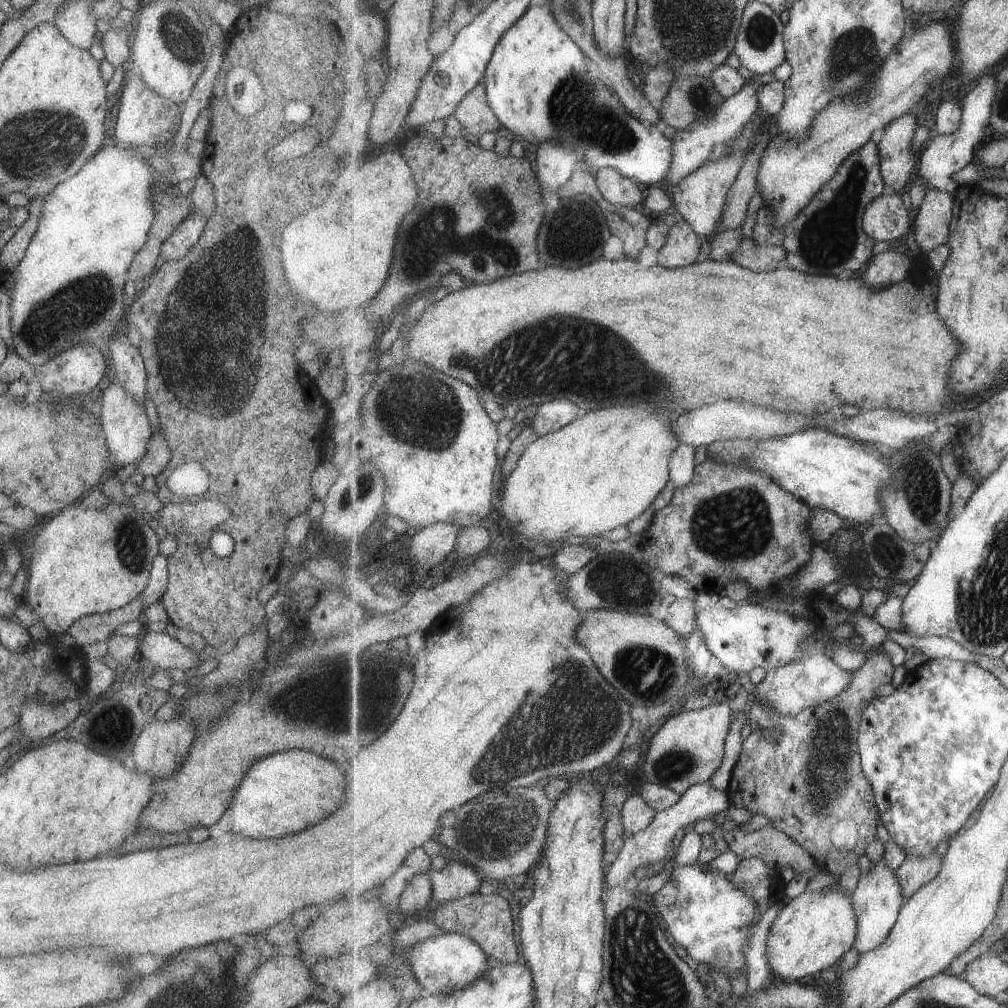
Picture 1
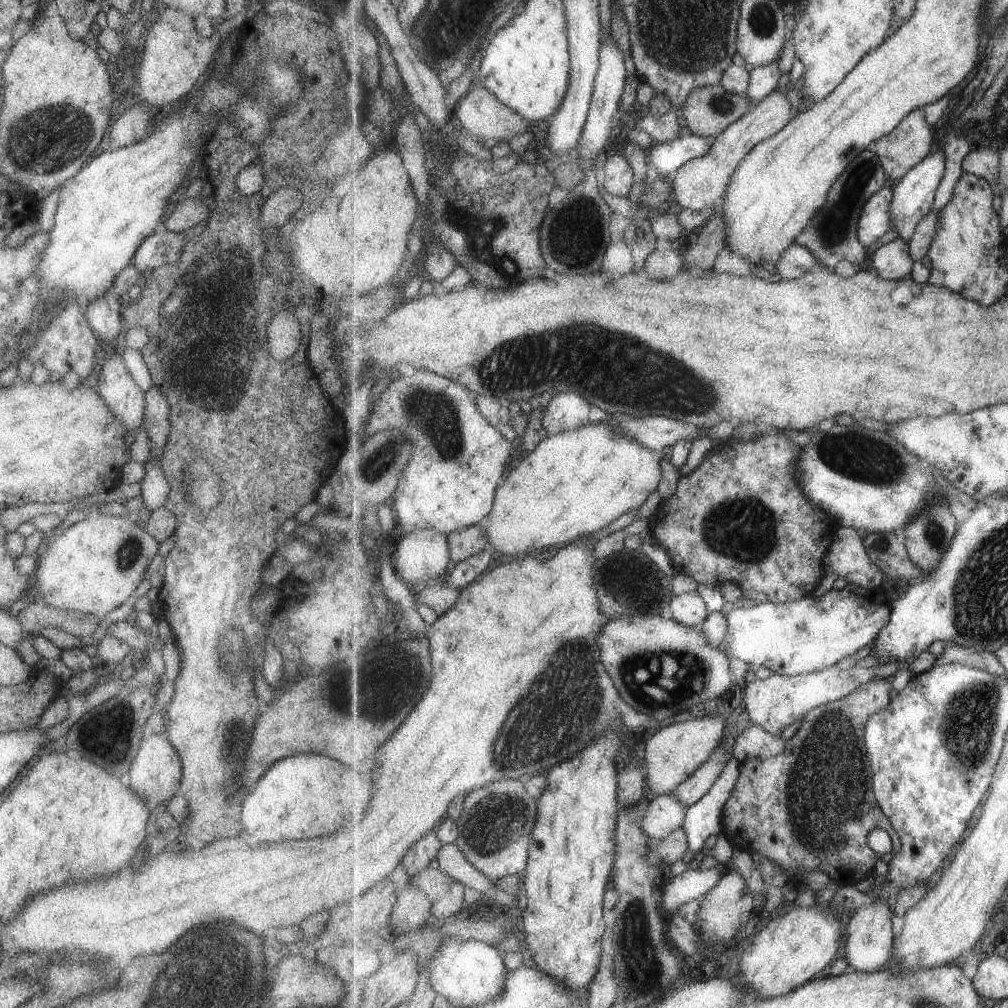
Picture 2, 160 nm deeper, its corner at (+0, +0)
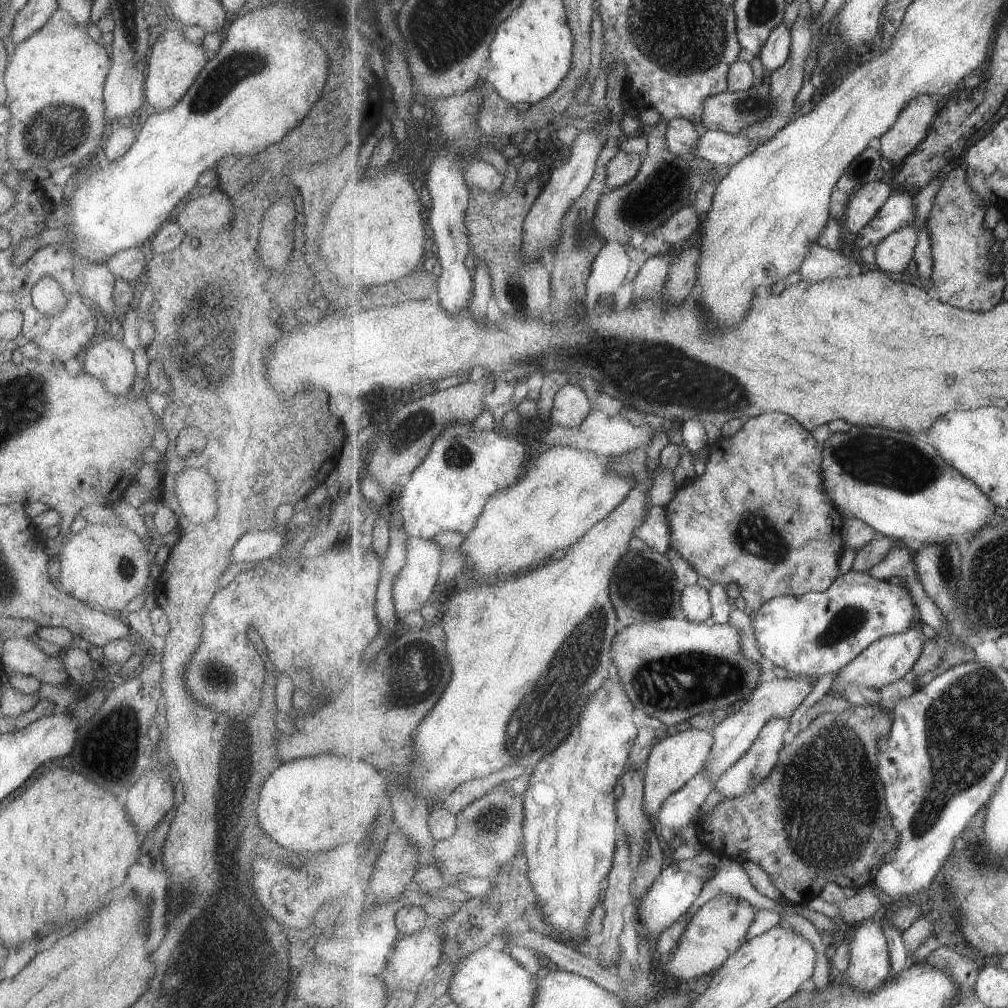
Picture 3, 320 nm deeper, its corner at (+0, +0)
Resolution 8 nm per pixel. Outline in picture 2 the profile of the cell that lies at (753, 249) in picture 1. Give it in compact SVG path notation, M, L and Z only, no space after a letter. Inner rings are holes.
M795 244L784 252L780 262L775 264L775 268L782 278L800 279L821 264L822 262L809 250L809 247Z

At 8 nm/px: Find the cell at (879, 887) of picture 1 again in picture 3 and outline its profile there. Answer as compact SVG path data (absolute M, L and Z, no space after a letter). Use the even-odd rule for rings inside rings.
M871 920L859 925L850 940L851 964L843 974L854 989L875 992L892 974L889 943L883 924Z

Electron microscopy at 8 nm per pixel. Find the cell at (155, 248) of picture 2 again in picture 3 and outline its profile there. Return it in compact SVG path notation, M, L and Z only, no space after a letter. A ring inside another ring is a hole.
M131 246L115 251L105 262L114 276L126 281L132 281L145 268L146 262L152 253L148 248Z

